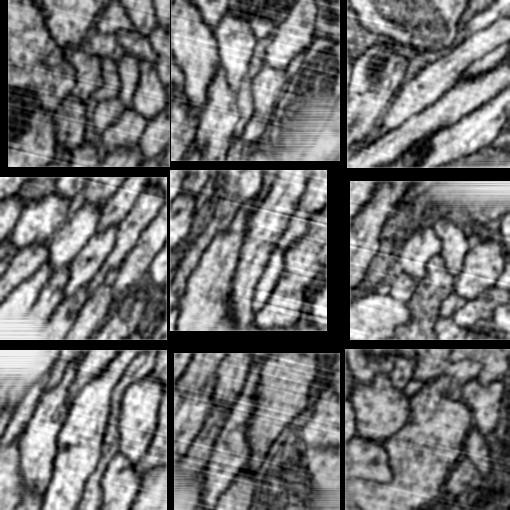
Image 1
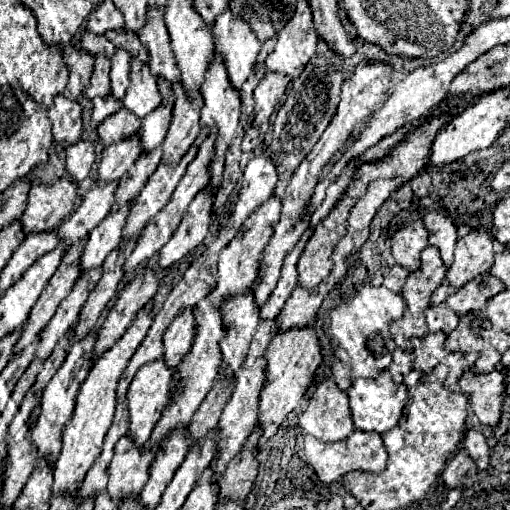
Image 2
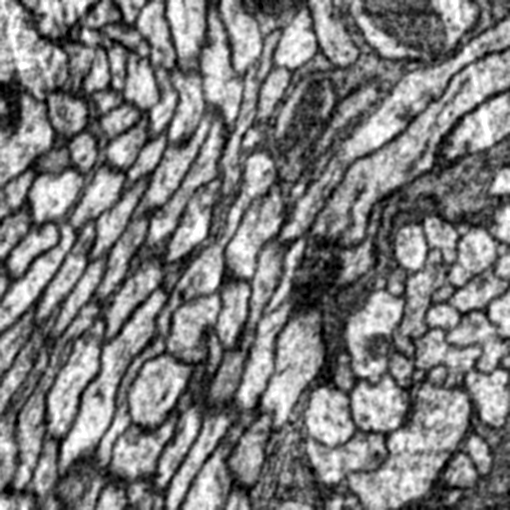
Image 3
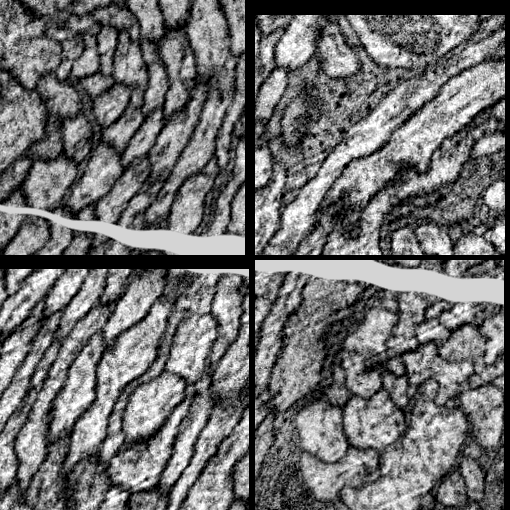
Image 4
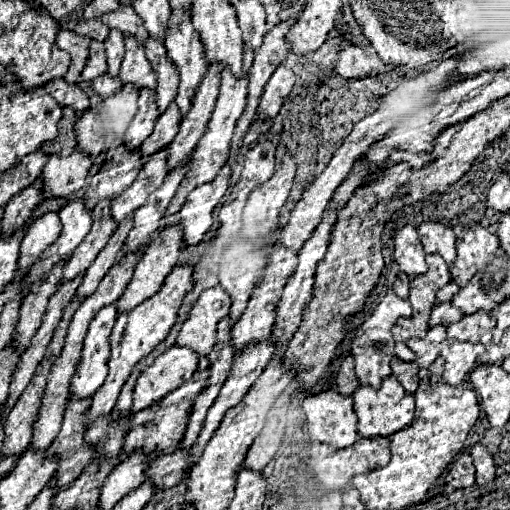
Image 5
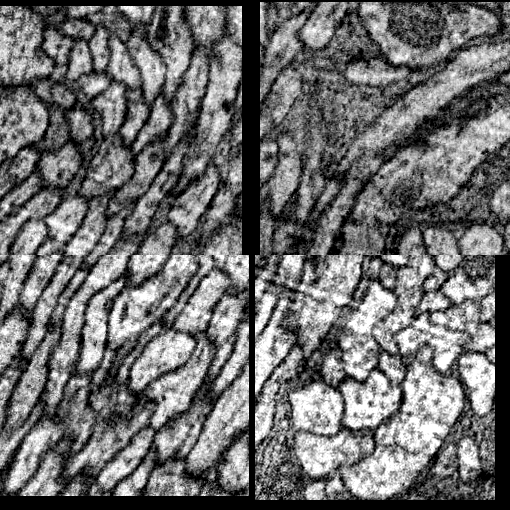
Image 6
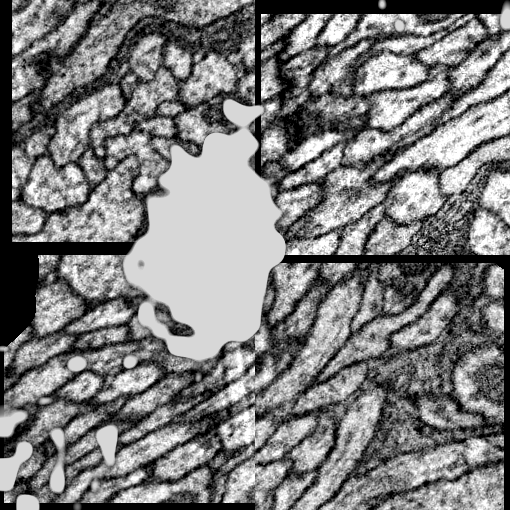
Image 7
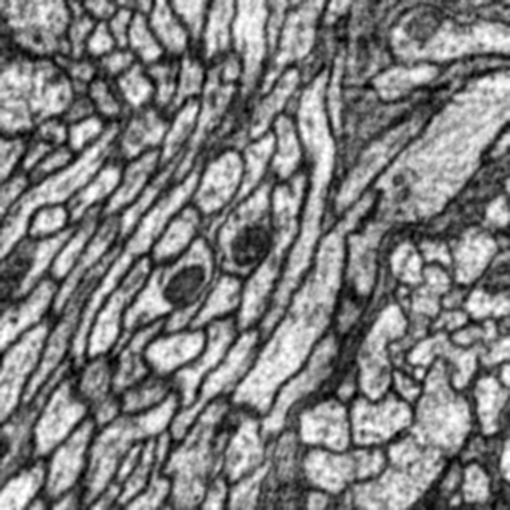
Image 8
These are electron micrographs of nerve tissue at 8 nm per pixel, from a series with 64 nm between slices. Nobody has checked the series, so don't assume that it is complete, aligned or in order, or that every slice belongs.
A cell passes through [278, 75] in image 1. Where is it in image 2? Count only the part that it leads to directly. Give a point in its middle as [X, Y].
[269, 92]

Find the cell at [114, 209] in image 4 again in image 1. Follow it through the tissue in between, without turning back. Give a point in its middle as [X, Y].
[82, 271]

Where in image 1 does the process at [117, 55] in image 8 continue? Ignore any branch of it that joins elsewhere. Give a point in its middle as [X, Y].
[108, 112]

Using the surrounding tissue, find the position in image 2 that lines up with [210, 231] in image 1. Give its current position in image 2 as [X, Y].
[224, 241]

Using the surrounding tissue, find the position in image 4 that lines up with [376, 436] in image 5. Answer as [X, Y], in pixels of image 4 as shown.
[368, 451]

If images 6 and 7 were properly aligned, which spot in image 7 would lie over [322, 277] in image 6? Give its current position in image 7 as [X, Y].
[69, 53]

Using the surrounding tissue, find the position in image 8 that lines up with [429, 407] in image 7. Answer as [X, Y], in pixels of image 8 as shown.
[373, 78]

